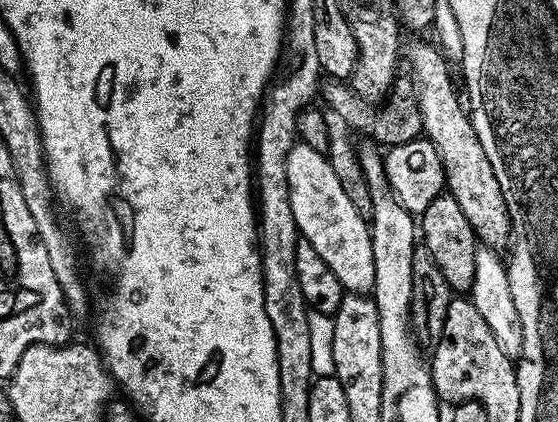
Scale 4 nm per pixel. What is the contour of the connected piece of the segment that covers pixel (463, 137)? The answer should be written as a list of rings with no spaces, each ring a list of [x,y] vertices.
[[[422,38],[410,49],[405,49],[404,56],[410,59],[409,75],[414,77],[414,86],[418,93],[418,105],[422,115],[422,131],[425,139],[436,146],[446,171],[446,188],[449,195],[460,202],[464,218],[472,226],[474,235],[487,248],[502,250],[511,243],[510,211],[504,202],[500,182],[496,182],[496,170],[480,146],[480,138],[474,129],[467,109],[458,101],[458,92],[454,89],[454,80],[450,77],[451,65],[446,56],[433,43],[425,44]]]

